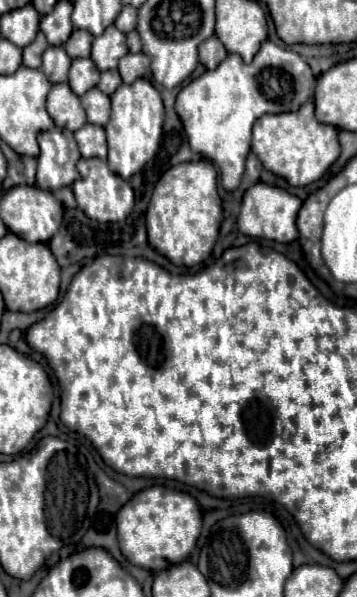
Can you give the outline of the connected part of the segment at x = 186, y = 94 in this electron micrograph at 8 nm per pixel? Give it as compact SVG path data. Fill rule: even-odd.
M264 41L250 65L246 65L240 55L229 53L216 69L202 73L182 87L174 109L182 121L190 149L212 161L220 169L222 187L234 191L244 175L254 121L266 113L298 111L312 99L314 81L310 65L298 53Z

